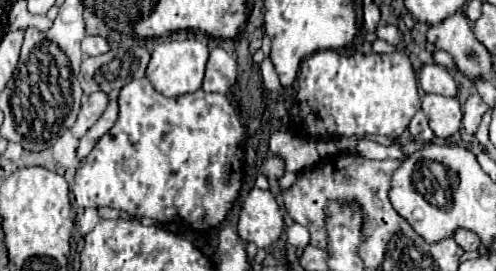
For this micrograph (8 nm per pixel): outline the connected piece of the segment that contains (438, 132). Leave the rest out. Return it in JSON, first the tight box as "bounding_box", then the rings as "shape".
{"bounding_box":[424,95,462,139],"shape":[[[424,95],[424,113],[428,117],[430,129],[438,139],[450,139],[462,127],[462,111],[458,99],[442,95]]]}

